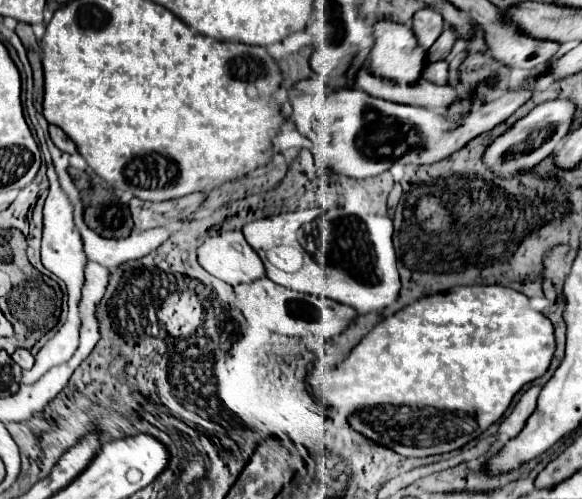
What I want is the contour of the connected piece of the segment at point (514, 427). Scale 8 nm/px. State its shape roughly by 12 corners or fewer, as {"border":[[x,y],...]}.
{"border":[[539,386],[521,396],[501,422],[499,434],[511,440],[523,430],[535,410]]}

